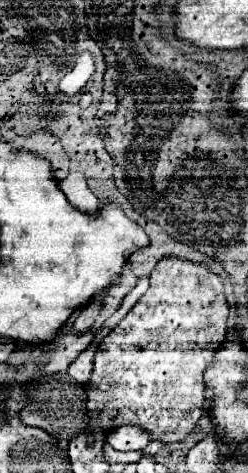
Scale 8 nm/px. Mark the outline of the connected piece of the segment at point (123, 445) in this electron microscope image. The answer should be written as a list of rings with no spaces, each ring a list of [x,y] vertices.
[[[121,426],[119,430],[107,436],[107,442],[115,450],[139,450],[139,448],[145,448],[151,440],[153,440],[151,434],[143,432],[137,426]]]

